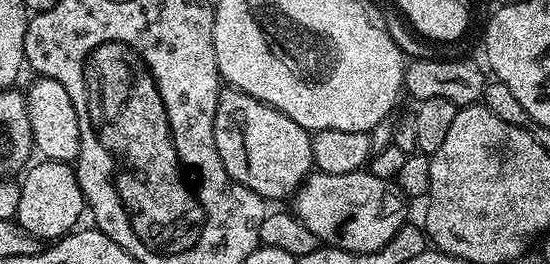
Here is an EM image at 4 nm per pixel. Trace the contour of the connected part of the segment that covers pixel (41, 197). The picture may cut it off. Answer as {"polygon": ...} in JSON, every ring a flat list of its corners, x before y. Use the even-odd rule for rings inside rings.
{"polygon":[[55,159,36,163,21,176,20,205,16,221,37,239,57,241,79,226,78,218,82,211,84,215,87,210,86,199,82,195,81,185,78,184,78,172,70,163,57,163]]}

